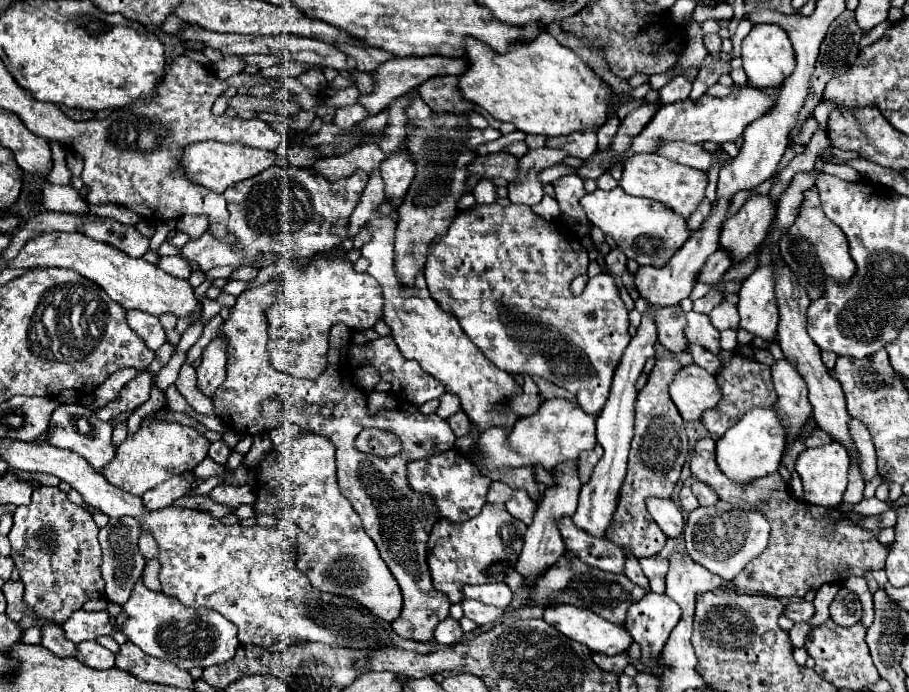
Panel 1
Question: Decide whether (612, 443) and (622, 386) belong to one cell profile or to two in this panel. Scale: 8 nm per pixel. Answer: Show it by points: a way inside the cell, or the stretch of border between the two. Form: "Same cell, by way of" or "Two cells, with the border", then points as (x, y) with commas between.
Same cell, by way of (614, 404)

